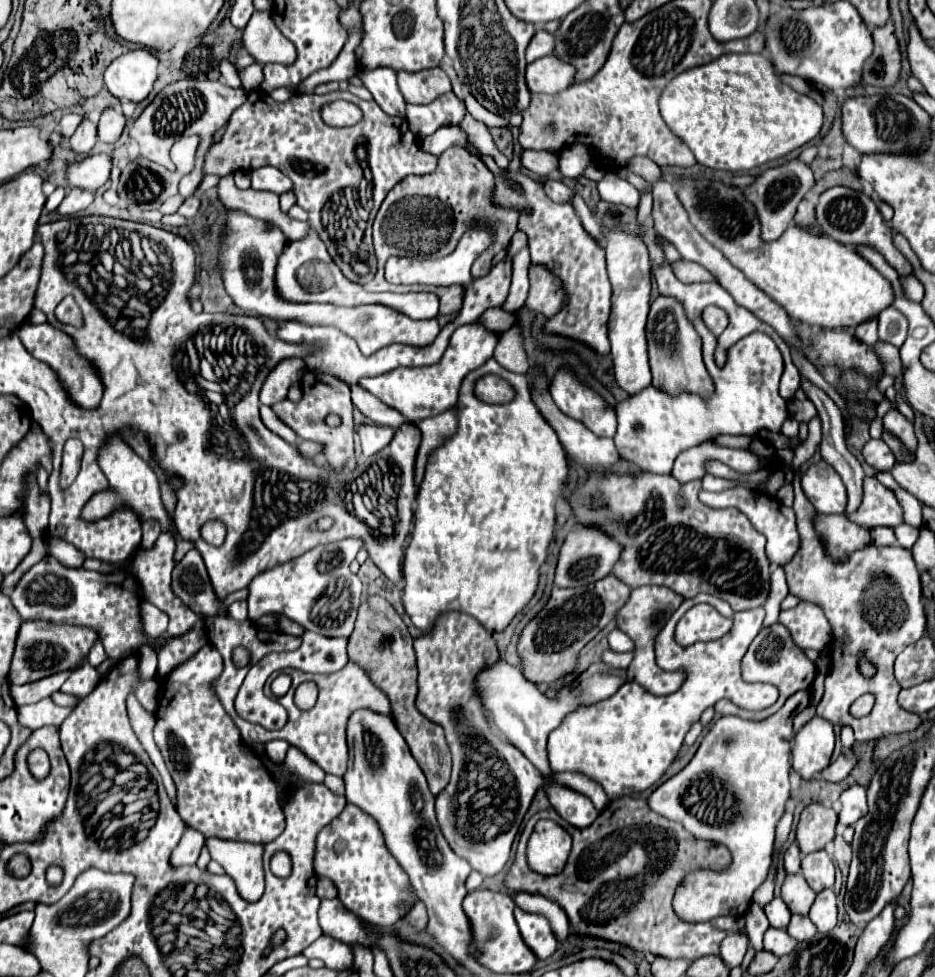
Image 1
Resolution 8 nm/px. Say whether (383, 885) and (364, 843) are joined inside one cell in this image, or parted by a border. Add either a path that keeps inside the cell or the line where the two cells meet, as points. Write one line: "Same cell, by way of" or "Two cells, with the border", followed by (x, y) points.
Same cell, by way of (383, 881)

